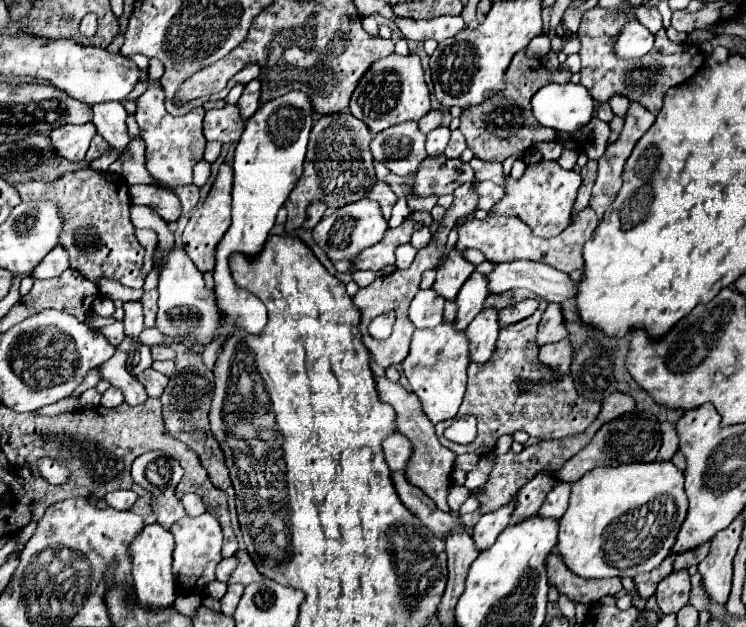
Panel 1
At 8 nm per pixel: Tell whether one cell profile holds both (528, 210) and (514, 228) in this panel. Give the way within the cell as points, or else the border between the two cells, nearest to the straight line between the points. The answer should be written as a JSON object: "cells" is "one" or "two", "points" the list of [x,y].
{"cells":"two","points":[[491,214],[518,217],[518,219],[528,224],[528,227],[533,230],[533,234],[536,237],[542,238]]}

